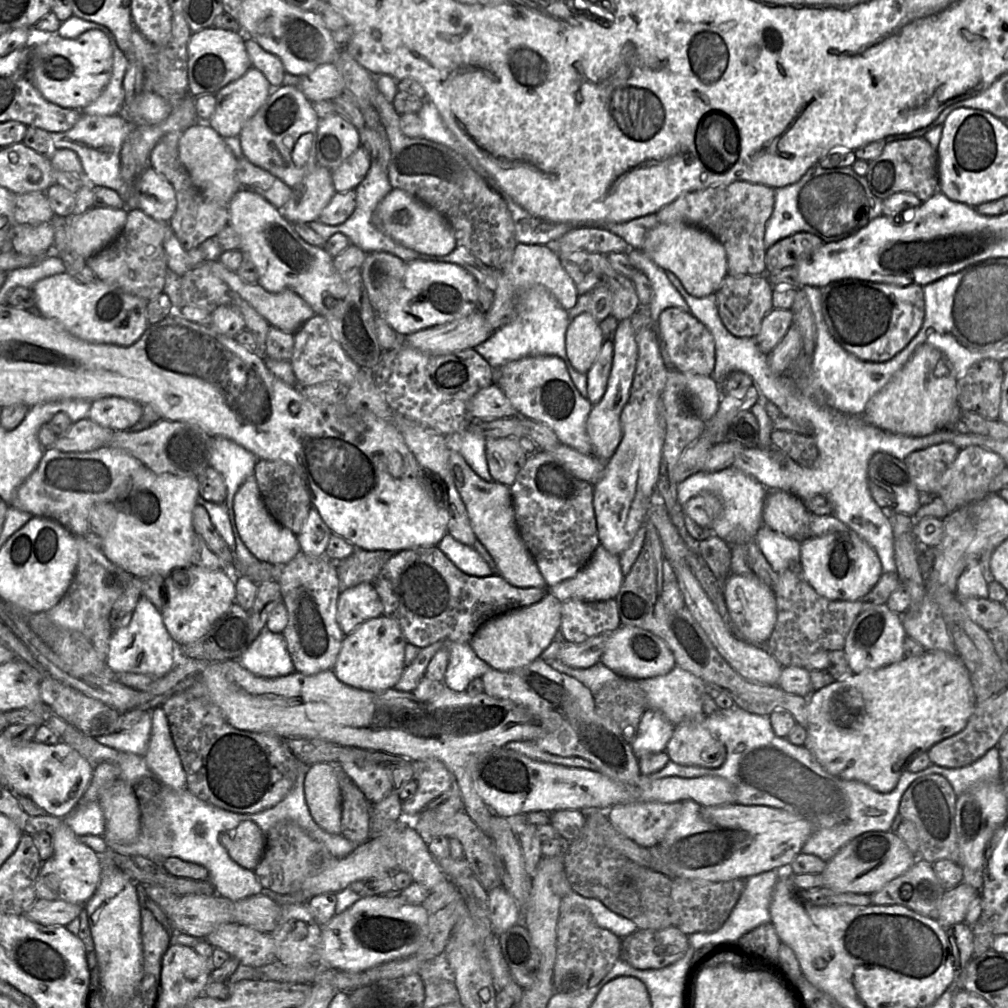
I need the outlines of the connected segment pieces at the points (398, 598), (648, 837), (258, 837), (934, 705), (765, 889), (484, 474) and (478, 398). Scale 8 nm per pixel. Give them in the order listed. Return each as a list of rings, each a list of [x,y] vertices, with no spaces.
[[[421,546],[394,552],[373,582],[384,607],[383,614],[395,619],[406,641],[419,648],[440,640],[469,643],[476,631],[490,618],[537,603],[546,590],[537,587],[516,587],[499,574],[471,576],[460,569],[438,548]]]
[[[630,802],[615,805],[606,812],[611,825],[637,845],[658,847],[678,816],[682,802]]]
[[[241,823],[228,844],[228,854],[239,866],[254,871],[259,864],[266,846],[266,834],[254,823]]]
[[[940,650],[925,651],[921,656],[904,657],[901,661],[886,667],[854,674],[813,692],[807,702],[806,741],[804,746],[812,753],[825,771],[843,780],[858,781],[880,792],[891,792],[901,774],[917,756],[927,752],[940,741],[949,738],[964,729],[975,707],[975,695],[972,676],[963,659],[958,654],[949,654]]]
[[[771,870],[748,878],[744,891],[724,925],[715,932],[697,932],[689,934],[687,936],[689,945],[695,950],[698,950],[706,945],[712,945],[711,948],[721,944],[737,945],[737,941],[747,932],[762,924],[771,923],[769,907],[773,889],[777,879],[779,878],[780,871],[784,870]]]
[[[477,426],[468,427],[459,435],[454,434],[448,438],[453,442],[453,450],[461,454],[465,462],[480,478],[485,481],[492,480],[485,454],[486,439],[478,431]]]
[[[496,383],[481,389],[473,396],[468,403],[468,413],[476,421],[490,421],[516,416],[516,410]]]

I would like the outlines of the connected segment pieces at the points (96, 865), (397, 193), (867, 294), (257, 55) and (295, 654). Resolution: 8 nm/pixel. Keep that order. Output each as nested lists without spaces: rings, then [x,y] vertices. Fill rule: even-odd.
[[[64,821],[52,834],[53,854],[41,864],[36,880],[39,899],[62,900],[84,905],[96,892],[102,872],[102,857],[82,843],[71,827]]]
[[[392,189],[379,202],[372,214],[371,222],[380,232],[420,254],[443,256],[452,252],[457,246],[454,231],[447,219],[400,189]]]
[[[846,278],[821,288],[821,309],[830,334],[847,352],[866,362],[886,362],[905,348],[920,331],[925,317],[924,290],[918,285],[902,287]]]
[[[245,37],[245,46],[252,67],[261,71],[273,88],[282,86],[286,71],[281,60],[250,37]]]
[[[299,552],[283,565],[277,583],[287,610],[287,624],[282,632],[294,671],[312,675],[332,670],[345,634],[337,622],[337,600],[341,586],[336,561],[326,556],[309,556]]]

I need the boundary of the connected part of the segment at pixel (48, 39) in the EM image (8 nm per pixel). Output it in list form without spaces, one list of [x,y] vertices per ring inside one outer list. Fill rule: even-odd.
[[[90,30],[76,39],[36,34],[27,46],[31,47],[30,80],[45,99],[58,106],[82,110],[99,97],[110,81],[113,48],[102,31]]]

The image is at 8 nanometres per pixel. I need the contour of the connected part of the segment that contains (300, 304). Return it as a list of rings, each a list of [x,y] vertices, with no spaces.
[[[205,261],[202,264],[205,264],[214,276],[224,281],[242,299],[247,301],[271,326],[295,334],[308,319],[315,316],[311,306],[292,290],[286,289],[279,293],[271,293],[257,282],[247,283],[243,281],[236,272],[229,270],[219,261]]]

